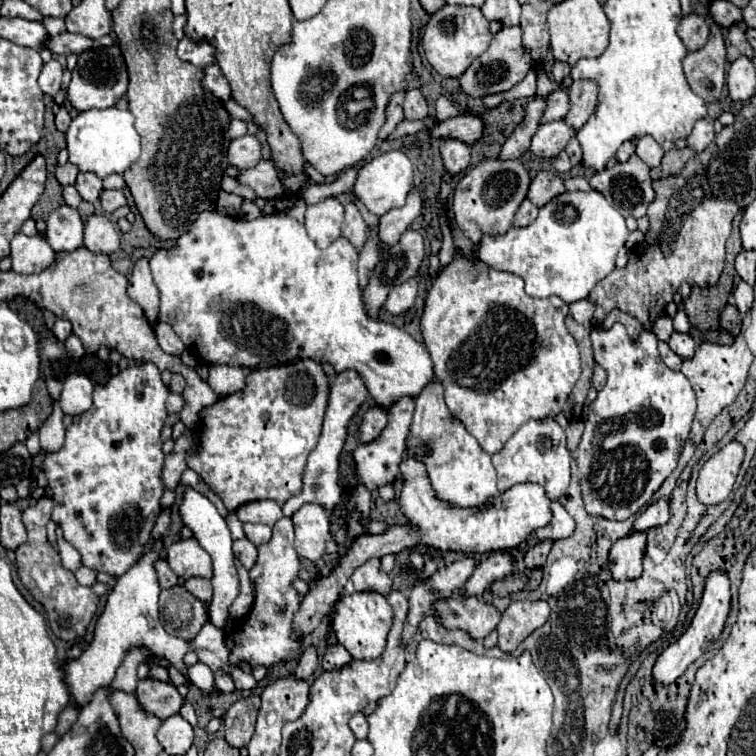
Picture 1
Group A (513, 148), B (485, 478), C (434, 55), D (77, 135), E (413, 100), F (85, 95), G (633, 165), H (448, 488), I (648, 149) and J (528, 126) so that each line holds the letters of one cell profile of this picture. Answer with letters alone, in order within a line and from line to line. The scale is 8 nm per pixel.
A J
B H
C
D
E
F
G
I

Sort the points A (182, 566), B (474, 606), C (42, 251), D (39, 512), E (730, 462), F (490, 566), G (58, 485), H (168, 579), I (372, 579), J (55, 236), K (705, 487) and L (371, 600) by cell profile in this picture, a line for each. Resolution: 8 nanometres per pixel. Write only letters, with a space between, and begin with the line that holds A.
A
B
C
D
E K
F
G
H
I
J
L

